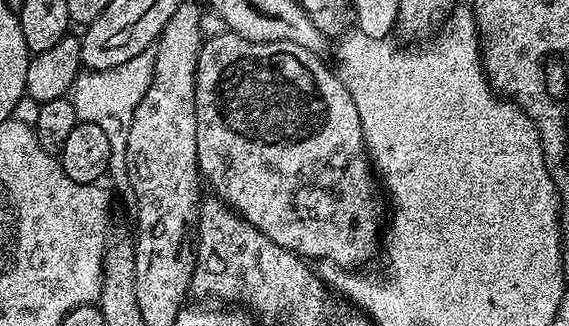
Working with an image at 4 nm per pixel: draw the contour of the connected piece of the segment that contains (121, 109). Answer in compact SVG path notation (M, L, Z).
M155 49L144 50L126 64L109 70L85 69L76 78L70 95L76 117L81 122L93 122L106 132L106 140L110 144L110 164L107 177L113 178L122 188L128 186L128 153L126 144L130 140L130 128L134 120L134 112L138 104L142 104L142 96L150 88L150 80L154 76Z

